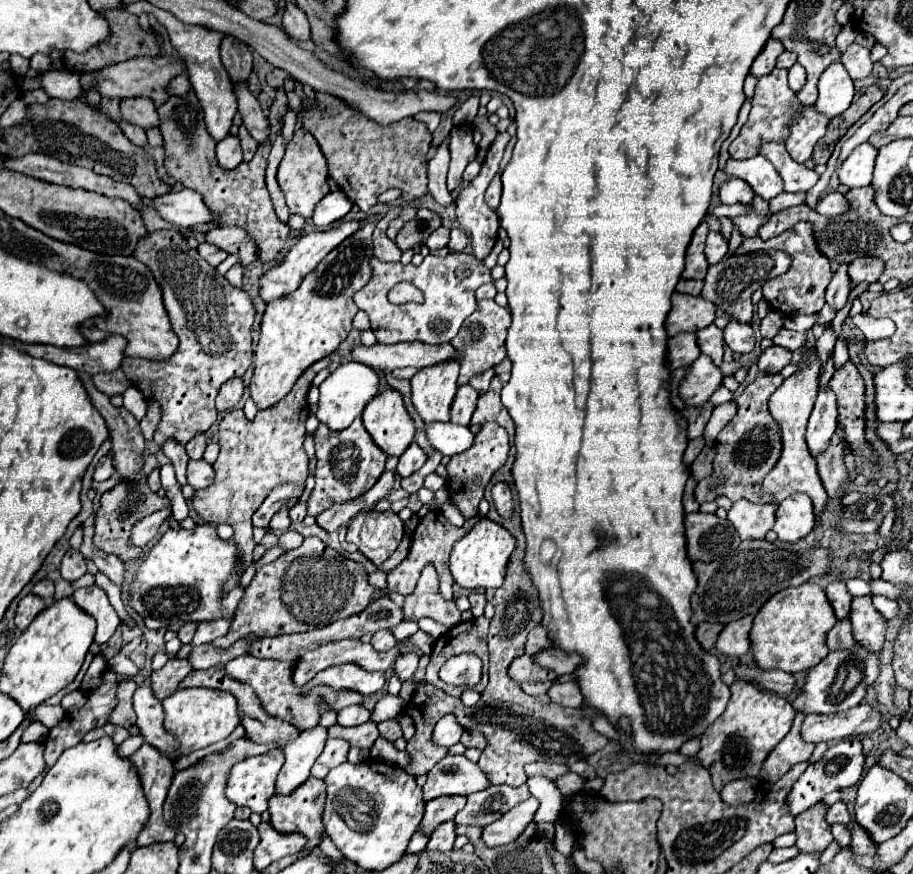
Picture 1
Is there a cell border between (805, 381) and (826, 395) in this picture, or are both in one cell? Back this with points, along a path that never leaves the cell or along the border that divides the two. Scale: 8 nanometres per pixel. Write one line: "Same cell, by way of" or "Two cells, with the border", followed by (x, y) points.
Two cells, with the border (815, 459), (808, 450), (805, 433), (820, 386)

